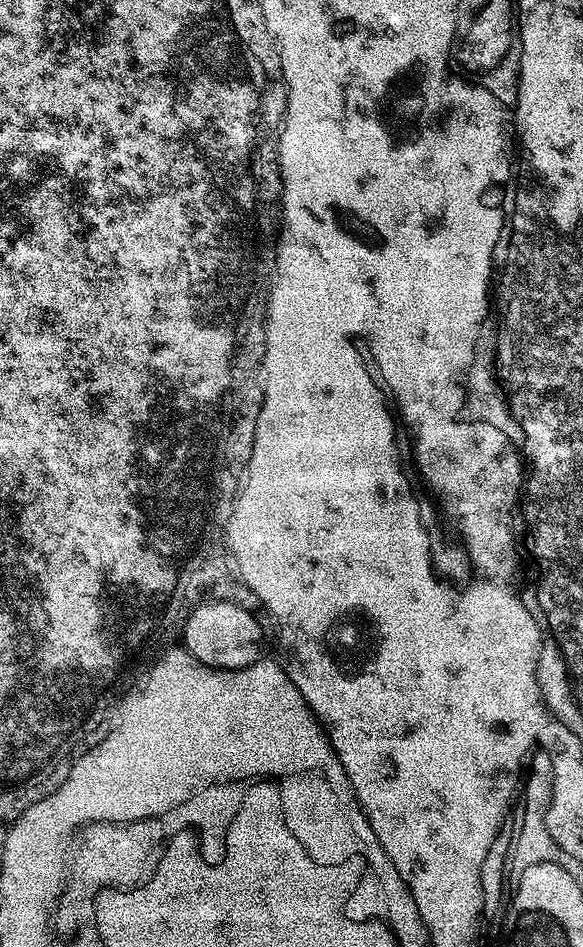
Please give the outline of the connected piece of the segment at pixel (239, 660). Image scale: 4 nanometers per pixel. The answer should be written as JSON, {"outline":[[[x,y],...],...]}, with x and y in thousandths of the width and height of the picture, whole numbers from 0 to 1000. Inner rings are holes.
{"outline":[[[348,635],[316,659],[314,683],[350,702],[377,706],[408,706],[448,696],[449,663],[439,648],[391,635]]]}

